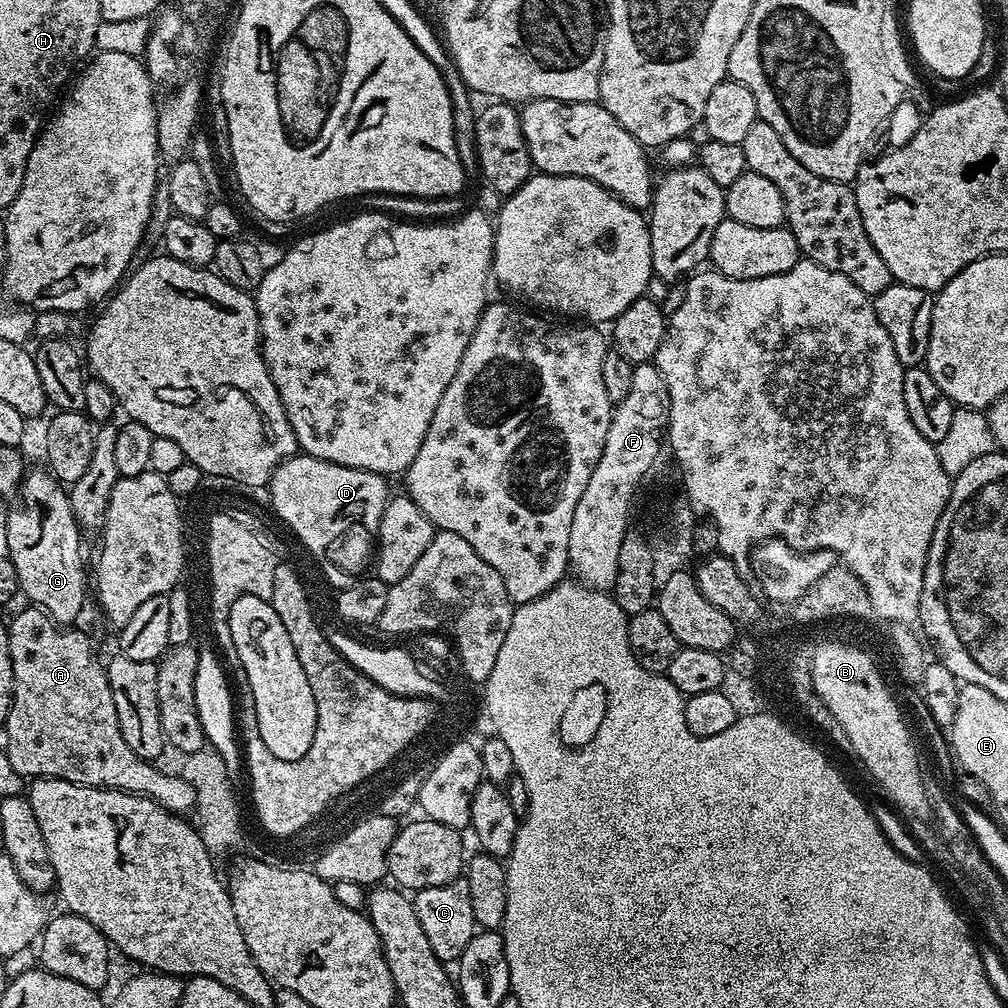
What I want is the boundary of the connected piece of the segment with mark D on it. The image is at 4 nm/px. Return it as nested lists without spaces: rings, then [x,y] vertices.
[[[297,454],[276,467],[266,492],[272,495],[272,508],[276,516],[292,528],[292,532],[305,544],[307,551],[320,552],[340,528],[348,524],[380,524],[382,514],[390,499],[389,481],[377,472],[358,470],[350,466],[338,466],[322,458]]]

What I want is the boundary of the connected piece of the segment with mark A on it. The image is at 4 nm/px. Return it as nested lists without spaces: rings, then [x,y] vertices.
[[[24,606],[24,609],[17,614],[13,620],[7,621],[8,625],[8,649],[12,659],[12,705],[8,711],[8,720],[2,725],[3,731],[8,731],[8,744],[6,751],[10,766],[14,768],[20,777],[23,778],[47,778],[50,780],[65,780],[75,784],[88,784],[91,788],[117,788],[119,792],[133,792],[135,796],[151,796],[152,799],[167,810],[177,814],[188,814],[195,809],[197,788],[186,781],[182,776],[172,776],[170,773],[163,773],[153,763],[136,756],[130,746],[122,738],[122,730],[118,726],[118,710],[114,710],[114,698],[110,694],[110,682],[105,665],[100,664],[88,636],[84,632],[75,632],[77,629],[72,626],[61,626],[52,621],[45,612],[41,612],[35,606]]]

